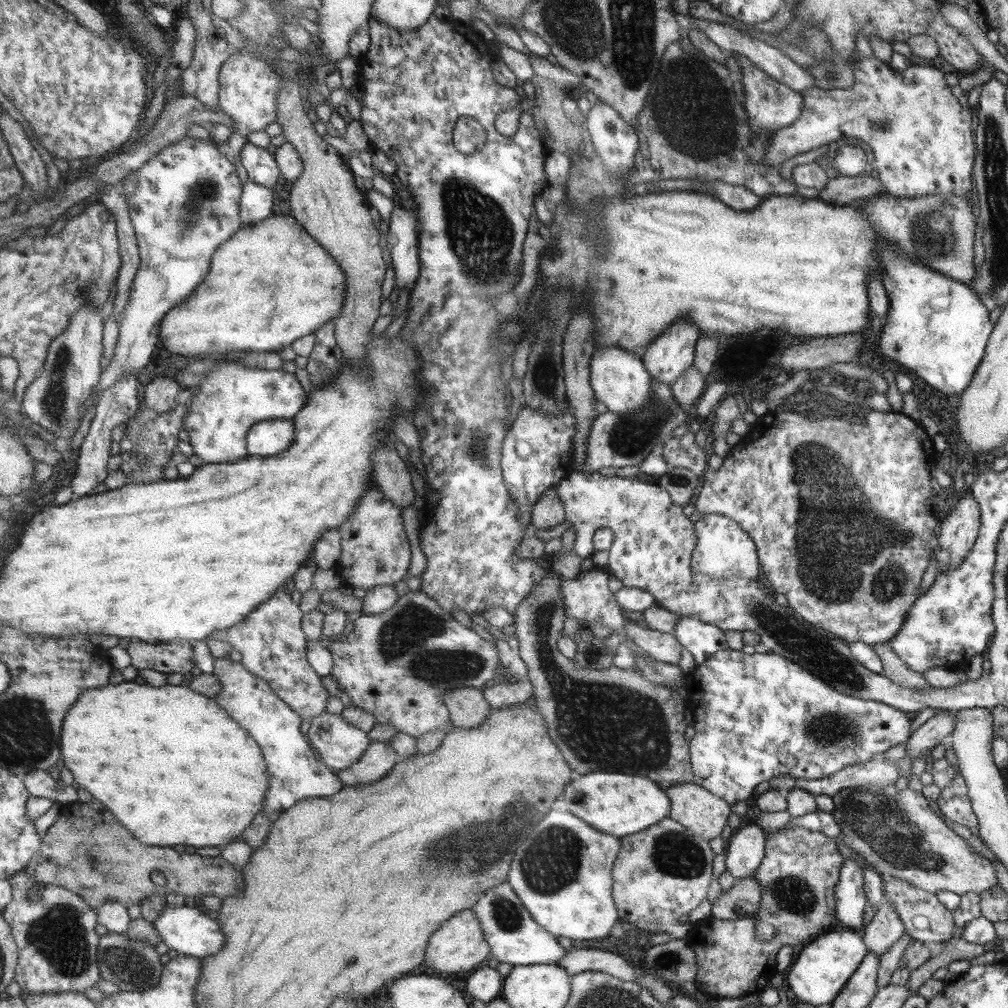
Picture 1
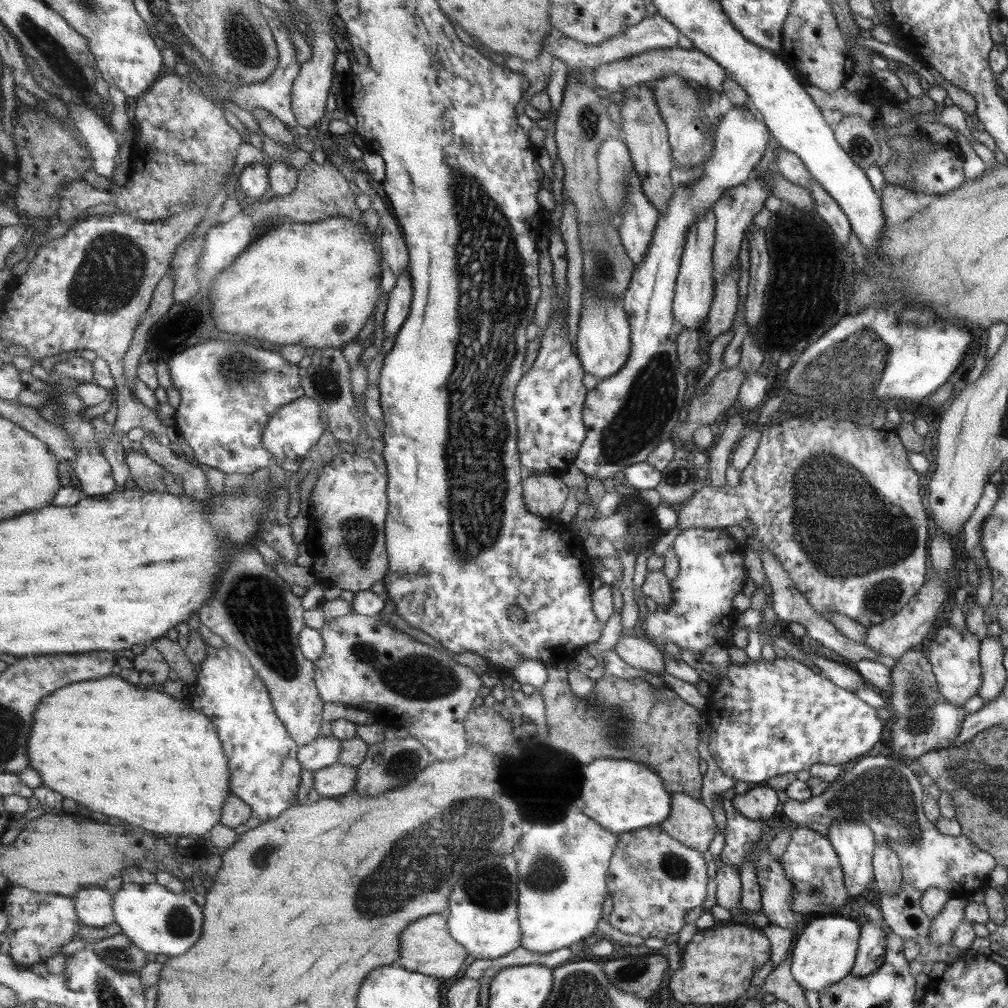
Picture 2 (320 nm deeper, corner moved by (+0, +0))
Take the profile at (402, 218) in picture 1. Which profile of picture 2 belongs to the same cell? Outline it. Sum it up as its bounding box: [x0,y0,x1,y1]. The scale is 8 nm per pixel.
[384,274,413,340]

